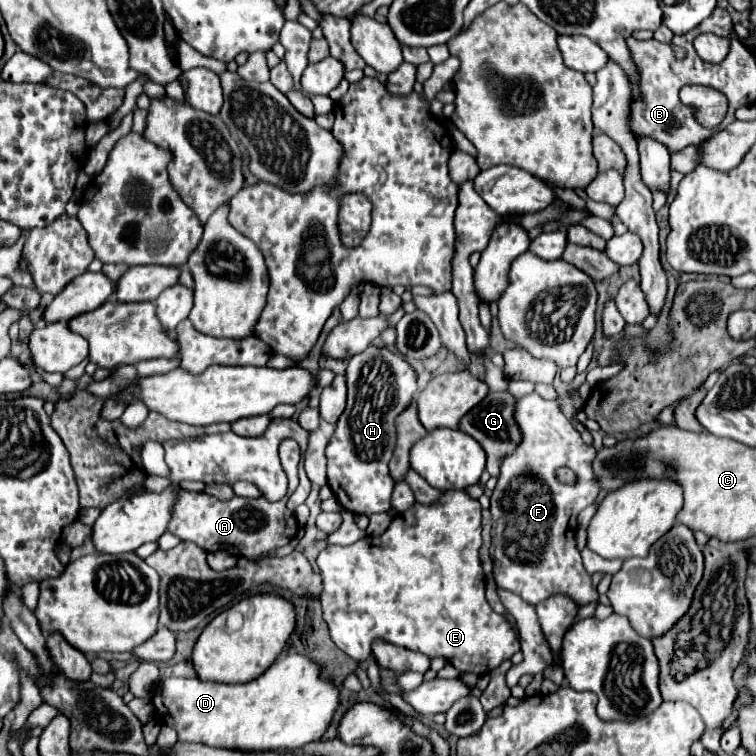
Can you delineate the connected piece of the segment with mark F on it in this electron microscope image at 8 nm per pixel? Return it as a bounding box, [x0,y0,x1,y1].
[490,392,600,606]

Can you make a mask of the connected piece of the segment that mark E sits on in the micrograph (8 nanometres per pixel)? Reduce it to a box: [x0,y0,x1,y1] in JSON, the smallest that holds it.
[316,490,520,676]

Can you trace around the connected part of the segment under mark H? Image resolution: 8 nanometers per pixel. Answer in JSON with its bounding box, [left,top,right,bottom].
[326,346,418,516]

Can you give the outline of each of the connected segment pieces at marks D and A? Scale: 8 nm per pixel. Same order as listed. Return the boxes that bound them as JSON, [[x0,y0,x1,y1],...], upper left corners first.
[[152,654,340,752],[168,438,300,558]]

